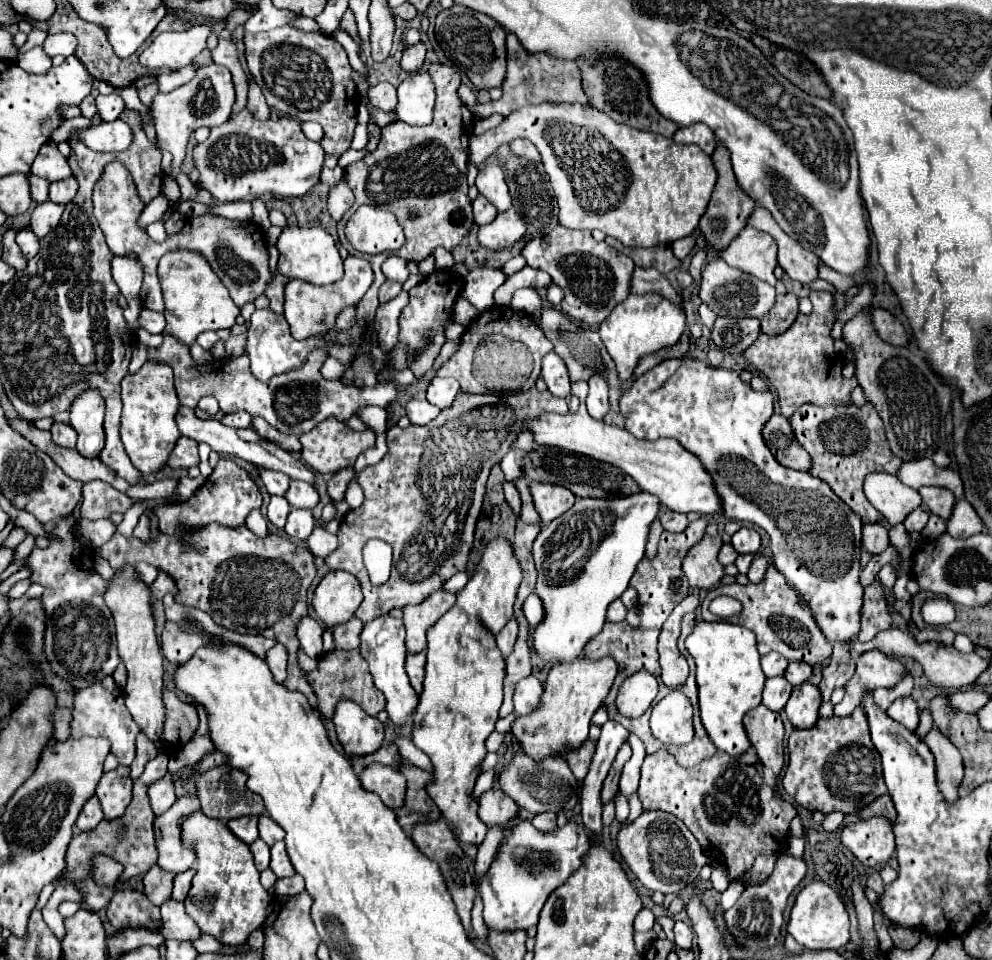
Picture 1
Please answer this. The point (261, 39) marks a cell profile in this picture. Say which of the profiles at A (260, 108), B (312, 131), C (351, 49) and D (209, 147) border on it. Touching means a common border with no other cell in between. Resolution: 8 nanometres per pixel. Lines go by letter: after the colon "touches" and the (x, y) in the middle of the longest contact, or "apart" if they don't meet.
A: touches (261, 92)
B: touches (320, 126)
C: touches (344, 51)
D: touches (292, 116)

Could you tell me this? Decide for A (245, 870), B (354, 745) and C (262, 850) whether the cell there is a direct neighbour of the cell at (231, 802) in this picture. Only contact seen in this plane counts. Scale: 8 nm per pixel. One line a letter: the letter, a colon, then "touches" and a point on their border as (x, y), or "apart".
A: touches (212, 817)
B: apart
C: apart

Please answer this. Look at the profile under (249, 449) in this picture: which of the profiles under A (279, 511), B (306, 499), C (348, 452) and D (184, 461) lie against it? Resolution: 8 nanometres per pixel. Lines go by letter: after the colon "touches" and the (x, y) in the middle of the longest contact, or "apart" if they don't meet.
A: apart
B: touches (302, 480)
C: touches (307, 464)
D: touches (190, 438)

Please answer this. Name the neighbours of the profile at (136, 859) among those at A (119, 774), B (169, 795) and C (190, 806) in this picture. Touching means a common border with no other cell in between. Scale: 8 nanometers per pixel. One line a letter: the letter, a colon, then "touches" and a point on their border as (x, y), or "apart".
A: touches (127, 804)
B: touches (147, 794)
C: touches (154, 838)

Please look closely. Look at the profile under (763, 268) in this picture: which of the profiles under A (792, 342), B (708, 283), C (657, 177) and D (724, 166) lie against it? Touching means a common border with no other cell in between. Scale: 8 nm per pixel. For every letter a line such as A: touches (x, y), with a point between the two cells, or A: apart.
A: apart
B: touches (745, 272)
C: apart
D: touches (731, 240)

